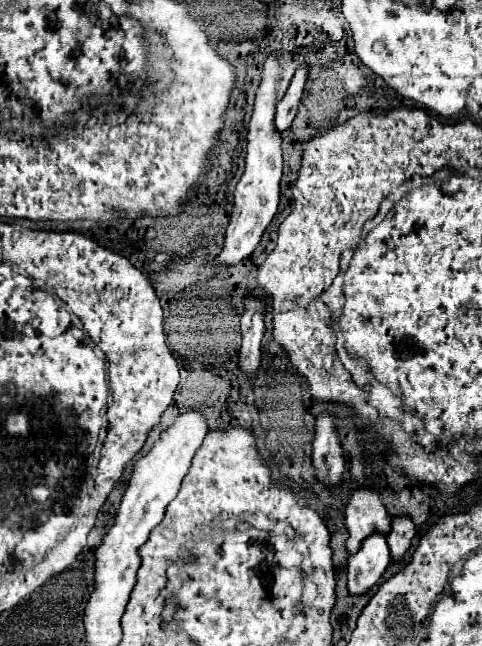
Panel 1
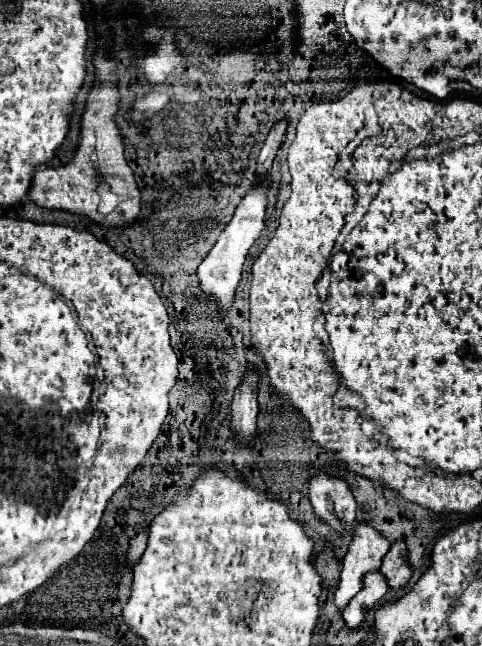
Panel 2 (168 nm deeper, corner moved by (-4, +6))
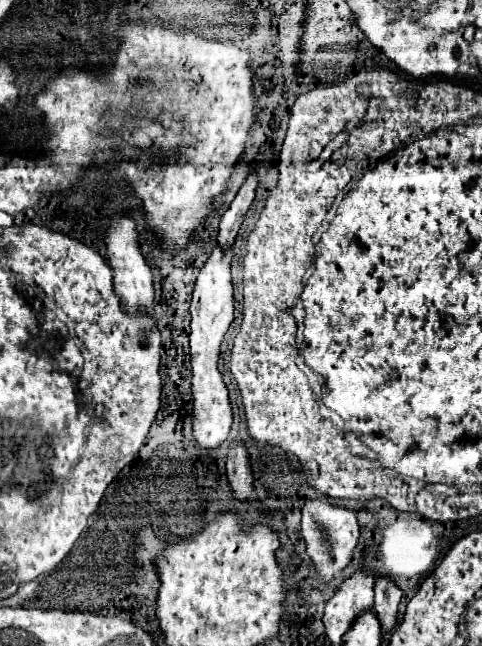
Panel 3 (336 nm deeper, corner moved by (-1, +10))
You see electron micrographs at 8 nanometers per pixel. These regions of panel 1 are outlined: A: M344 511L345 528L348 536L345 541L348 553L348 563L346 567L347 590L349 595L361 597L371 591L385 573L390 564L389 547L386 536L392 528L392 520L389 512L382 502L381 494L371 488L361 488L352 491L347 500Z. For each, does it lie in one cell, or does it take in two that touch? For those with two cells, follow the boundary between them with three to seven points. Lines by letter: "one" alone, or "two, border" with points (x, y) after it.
A: two, border (386, 535), (371, 534), (356, 552), (348, 556)

